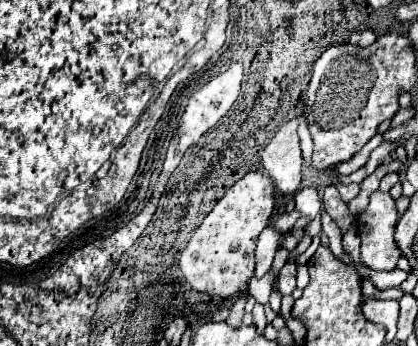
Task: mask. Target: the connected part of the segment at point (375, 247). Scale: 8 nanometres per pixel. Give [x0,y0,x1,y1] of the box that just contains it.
[357,192,401,270]

